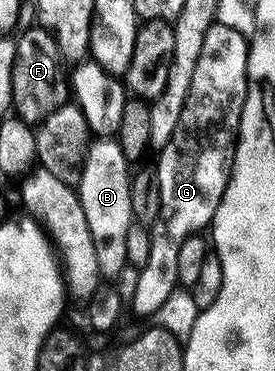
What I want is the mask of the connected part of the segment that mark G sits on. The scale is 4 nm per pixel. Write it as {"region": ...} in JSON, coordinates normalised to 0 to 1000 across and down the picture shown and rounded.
{"region":[[[796,65],[775,70],[771,81],[749,97],[749,108],[735,119],[735,151],[720,151],[720,183],[705,183],[705,216],[691,216],[691,248],[676,259],[676,280],[662,291],[662,313],[647,313],[647,345],[633,345],[633,367],[593,394],[575,410],[582,439],[560,447],[567,461],[567,482],[575,485],[575,528],[582,531],[582,590],[545,612],[553,644],[545,647],[545,693],[531,698],[531,712],[505,720],[498,736],[498,765],[487,771],[484,803],[473,811],[473,836],[495,846],[545,846],[567,852],[607,803],[622,790],[647,779],[640,747],[647,744],[647,677],[658,674],[662,658],[676,658],[676,647],[695,631],[727,631],[753,623],[771,609],[778,582],[793,571],[793,550],[815,534],[815,520],[829,504],[829,472],[844,456],[844,439],[858,423],[858,375],[873,356],[873,315],[887,299],[887,272],[902,256],[902,129],[905,111],[891,94],[851,86],[844,75],[822,75]]]}

